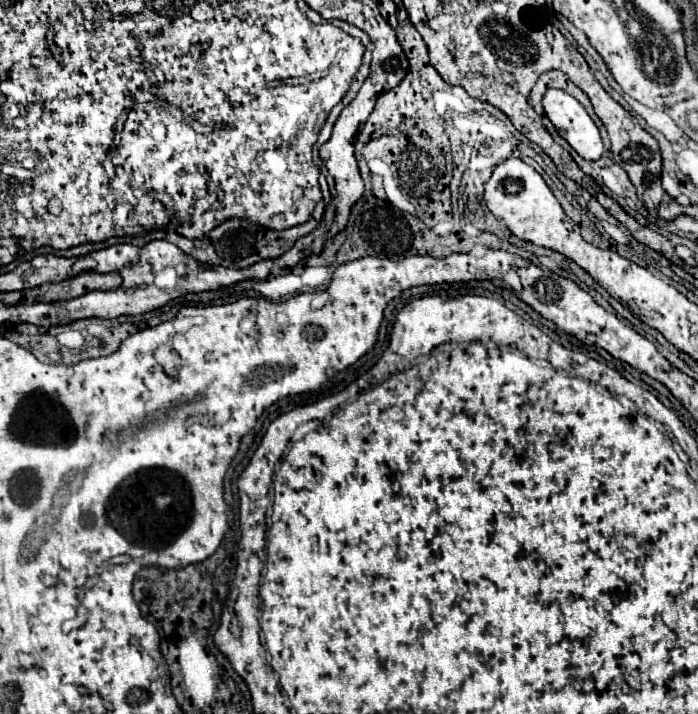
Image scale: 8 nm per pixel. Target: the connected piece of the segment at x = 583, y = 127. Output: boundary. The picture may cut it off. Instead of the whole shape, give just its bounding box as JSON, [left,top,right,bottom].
[542,89,604,161]

